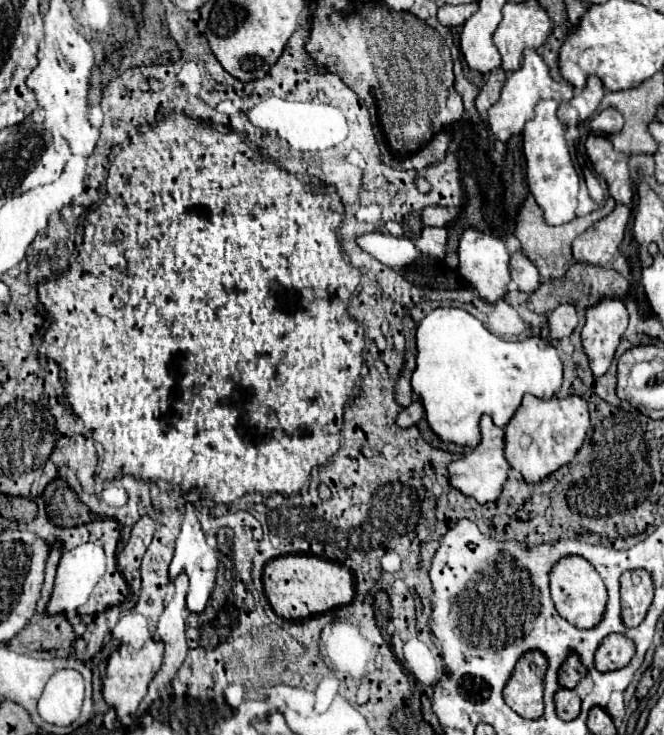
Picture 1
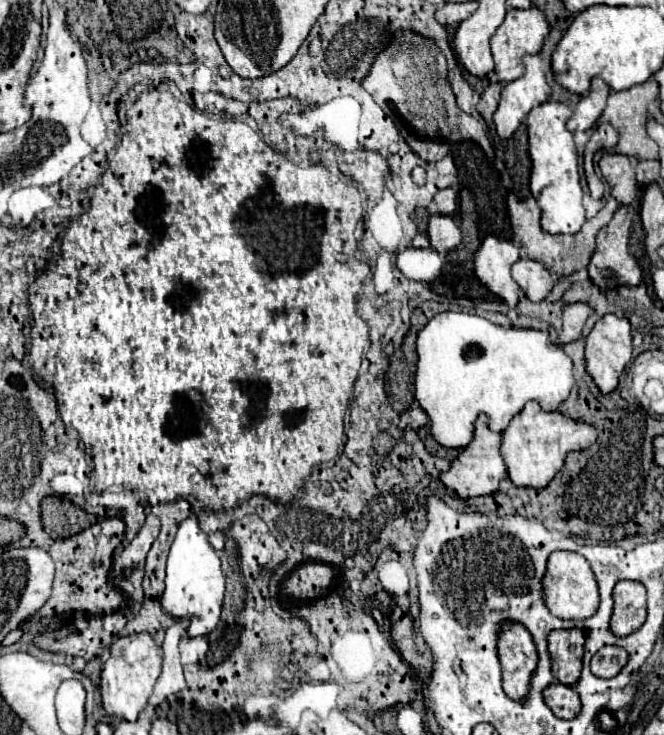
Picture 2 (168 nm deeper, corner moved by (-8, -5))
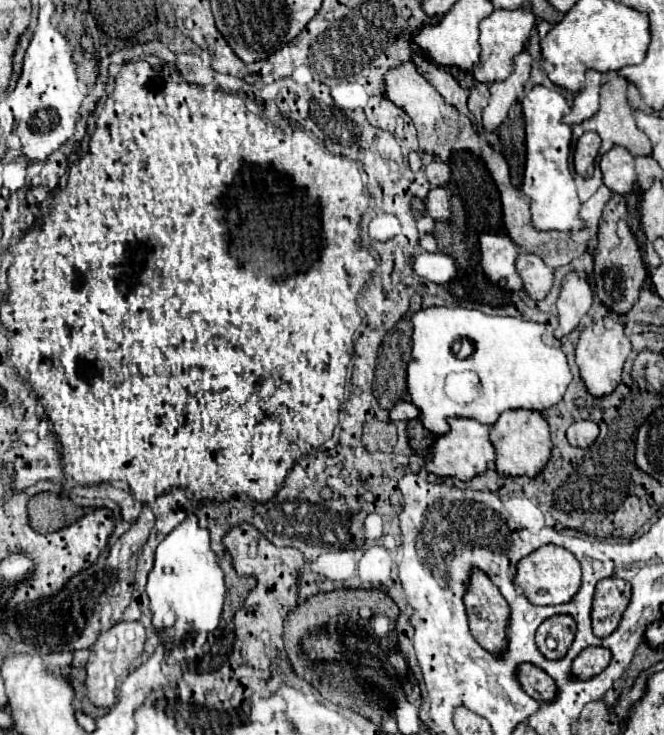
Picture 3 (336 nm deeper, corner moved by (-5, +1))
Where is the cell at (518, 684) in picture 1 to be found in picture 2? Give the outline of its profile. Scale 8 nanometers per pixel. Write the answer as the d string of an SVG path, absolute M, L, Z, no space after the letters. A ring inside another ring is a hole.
M511 620L501 622L497 656L505 694L513 700L521 700L529 690L529 678L537 666L537 648L523 624Z

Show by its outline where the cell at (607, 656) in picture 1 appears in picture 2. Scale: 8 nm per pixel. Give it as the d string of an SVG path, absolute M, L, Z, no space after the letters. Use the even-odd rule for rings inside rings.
M603 646L591 658L591 672L597 678L613 678L621 672L625 662L627 662L625 650L621 650L619 646Z

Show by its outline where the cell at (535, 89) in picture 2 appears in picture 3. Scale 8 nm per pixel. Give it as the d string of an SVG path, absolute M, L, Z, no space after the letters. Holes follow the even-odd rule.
M524 50L514 58L514 72L504 82L490 84L490 102L482 114L482 124L488 132L496 130L506 120L510 106L528 86L530 70L532 70L532 56Z

